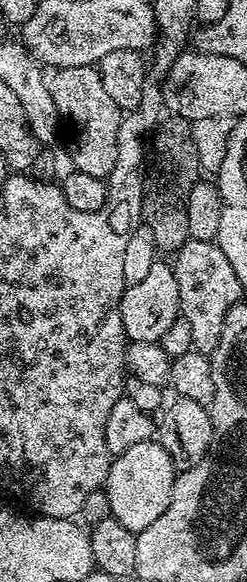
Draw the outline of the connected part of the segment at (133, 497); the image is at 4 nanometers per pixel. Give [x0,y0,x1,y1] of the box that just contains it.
[105,439,177,534]

